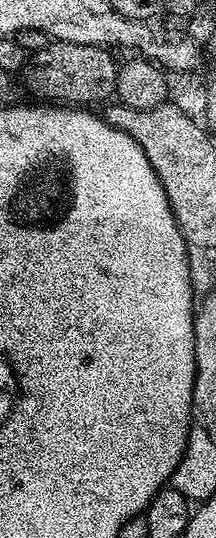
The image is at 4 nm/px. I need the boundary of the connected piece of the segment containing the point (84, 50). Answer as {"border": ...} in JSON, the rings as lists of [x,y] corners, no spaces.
{"border":[[[64,40],[48,43],[45,50],[30,53],[29,63],[21,73],[22,87],[26,91],[28,88],[35,95],[32,97],[42,98],[47,102],[62,102],[67,106],[95,106],[91,104],[99,104],[107,99],[110,101],[115,96],[120,65],[115,64],[114,58],[107,52],[110,51],[98,44],[74,44]]]}

